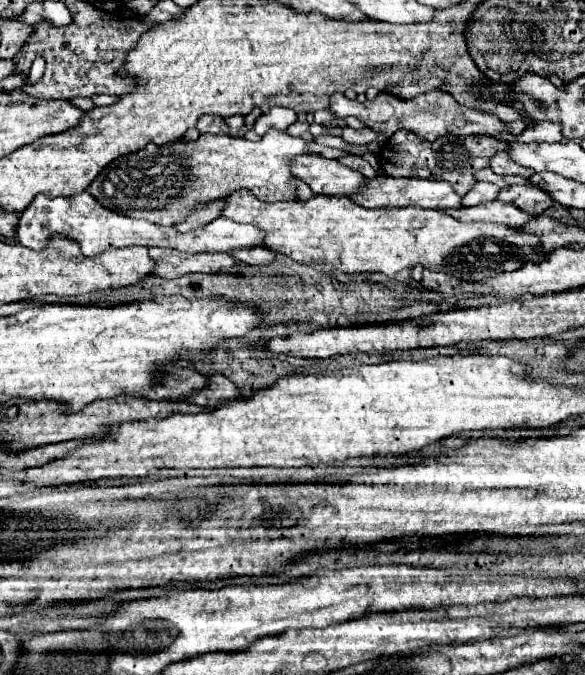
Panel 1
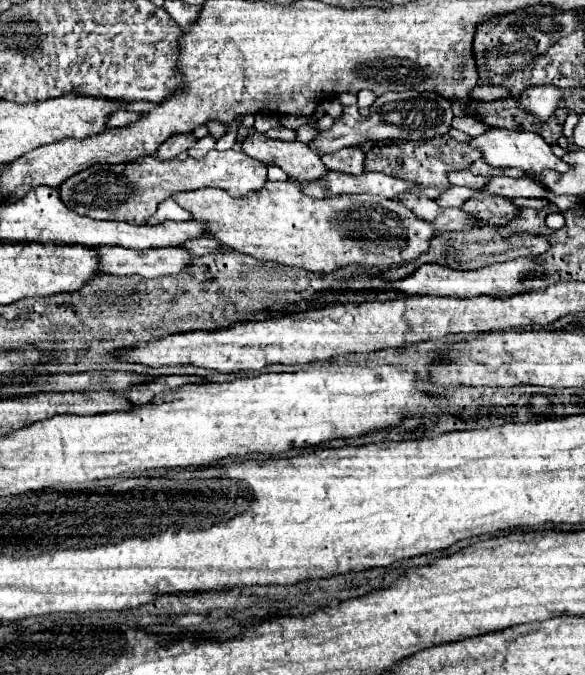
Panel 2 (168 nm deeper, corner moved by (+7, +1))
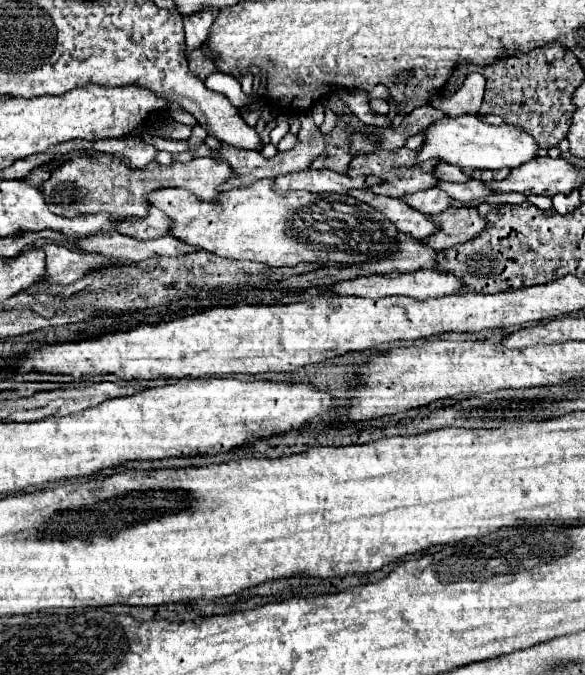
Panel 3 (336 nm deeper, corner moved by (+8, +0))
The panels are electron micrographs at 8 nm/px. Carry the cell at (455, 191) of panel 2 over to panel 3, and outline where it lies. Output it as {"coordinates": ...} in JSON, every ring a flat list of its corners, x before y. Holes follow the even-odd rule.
{"coordinates":[[429,188,423,192,415,192,415,194,407,194,403,196,403,200,409,206,415,206,415,210,423,210,425,214,441,214,443,210,447,210,451,206,451,196,447,192,443,192,441,188]]}

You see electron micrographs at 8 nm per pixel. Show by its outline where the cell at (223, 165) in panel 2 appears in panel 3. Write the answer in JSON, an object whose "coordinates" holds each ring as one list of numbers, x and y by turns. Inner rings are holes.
{"coordinates":[[99,154,99,156,75,156,61,168,51,172,51,178,43,184,43,194,49,204,57,204,59,216,81,216,103,212,109,218,143,218,149,212,149,194,161,188,185,188,203,202,213,202,221,196,219,186,233,178,233,170,227,162,215,158,195,158,187,164,175,162,161,166,157,162,147,168,131,168,123,160]]}

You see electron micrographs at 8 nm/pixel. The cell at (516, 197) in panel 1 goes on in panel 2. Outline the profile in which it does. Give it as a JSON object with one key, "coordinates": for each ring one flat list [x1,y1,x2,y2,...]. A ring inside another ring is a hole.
{"coordinates":[[474,193,472,199,468,199,462,209,466,213,472,213,480,221,480,225,496,225,502,227,508,221,516,217,516,205,504,197,494,197,488,193]]}

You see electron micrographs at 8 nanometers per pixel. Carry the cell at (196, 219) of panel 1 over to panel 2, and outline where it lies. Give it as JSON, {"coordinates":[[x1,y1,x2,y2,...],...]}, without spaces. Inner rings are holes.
{"coordinates":[[168,199,168,201,162,201,158,205,158,211,154,213,154,217,150,217,146,223,149,225,154,225,154,223,162,223,166,219,172,219,172,221,186,221,190,219,190,213,184,211,176,201]]}

